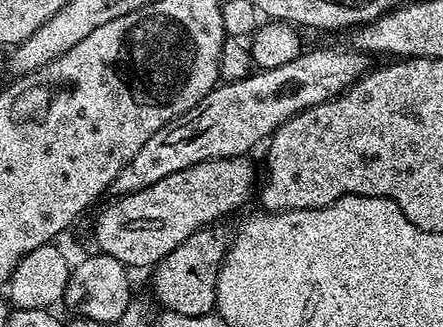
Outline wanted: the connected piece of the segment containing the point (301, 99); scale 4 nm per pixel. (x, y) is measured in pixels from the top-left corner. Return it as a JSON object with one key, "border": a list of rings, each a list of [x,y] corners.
{"border":[[[321,47],[315,51],[306,50],[295,57],[295,61],[279,65],[279,69],[250,73],[247,78],[234,83],[222,82],[208,91],[190,111],[163,125],[163,129],[159,129],[159,133],[155,133],[155,137],[151,137],[151,141],[131,157],[131,161],[127,161],[123,173],[115,177],[112,194],[120,197],[147,189],[163,181],[163,177],[171,177],[171,173],[199,165],[199,161],[248,156],[249,150],[260,139],[261,142],[268,140],[291,116],[337,98],[351,84],[362,79],[370,67],[371,59],[366,52]]]}

